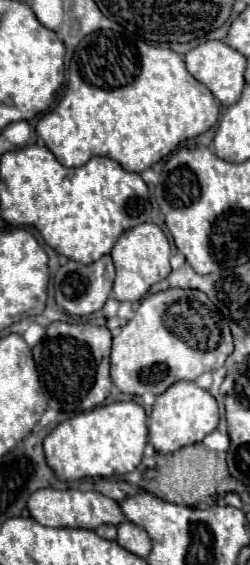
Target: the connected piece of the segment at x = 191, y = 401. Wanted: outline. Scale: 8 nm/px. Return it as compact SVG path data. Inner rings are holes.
M180 380L172 384L166 392L156 396L156 402L152 406L152 414L148 418L148 440L160 454L174 452L182 446L194 444L204 440L206 434L210 434L218 426L218 402L216 398L196 386L190 380Z

